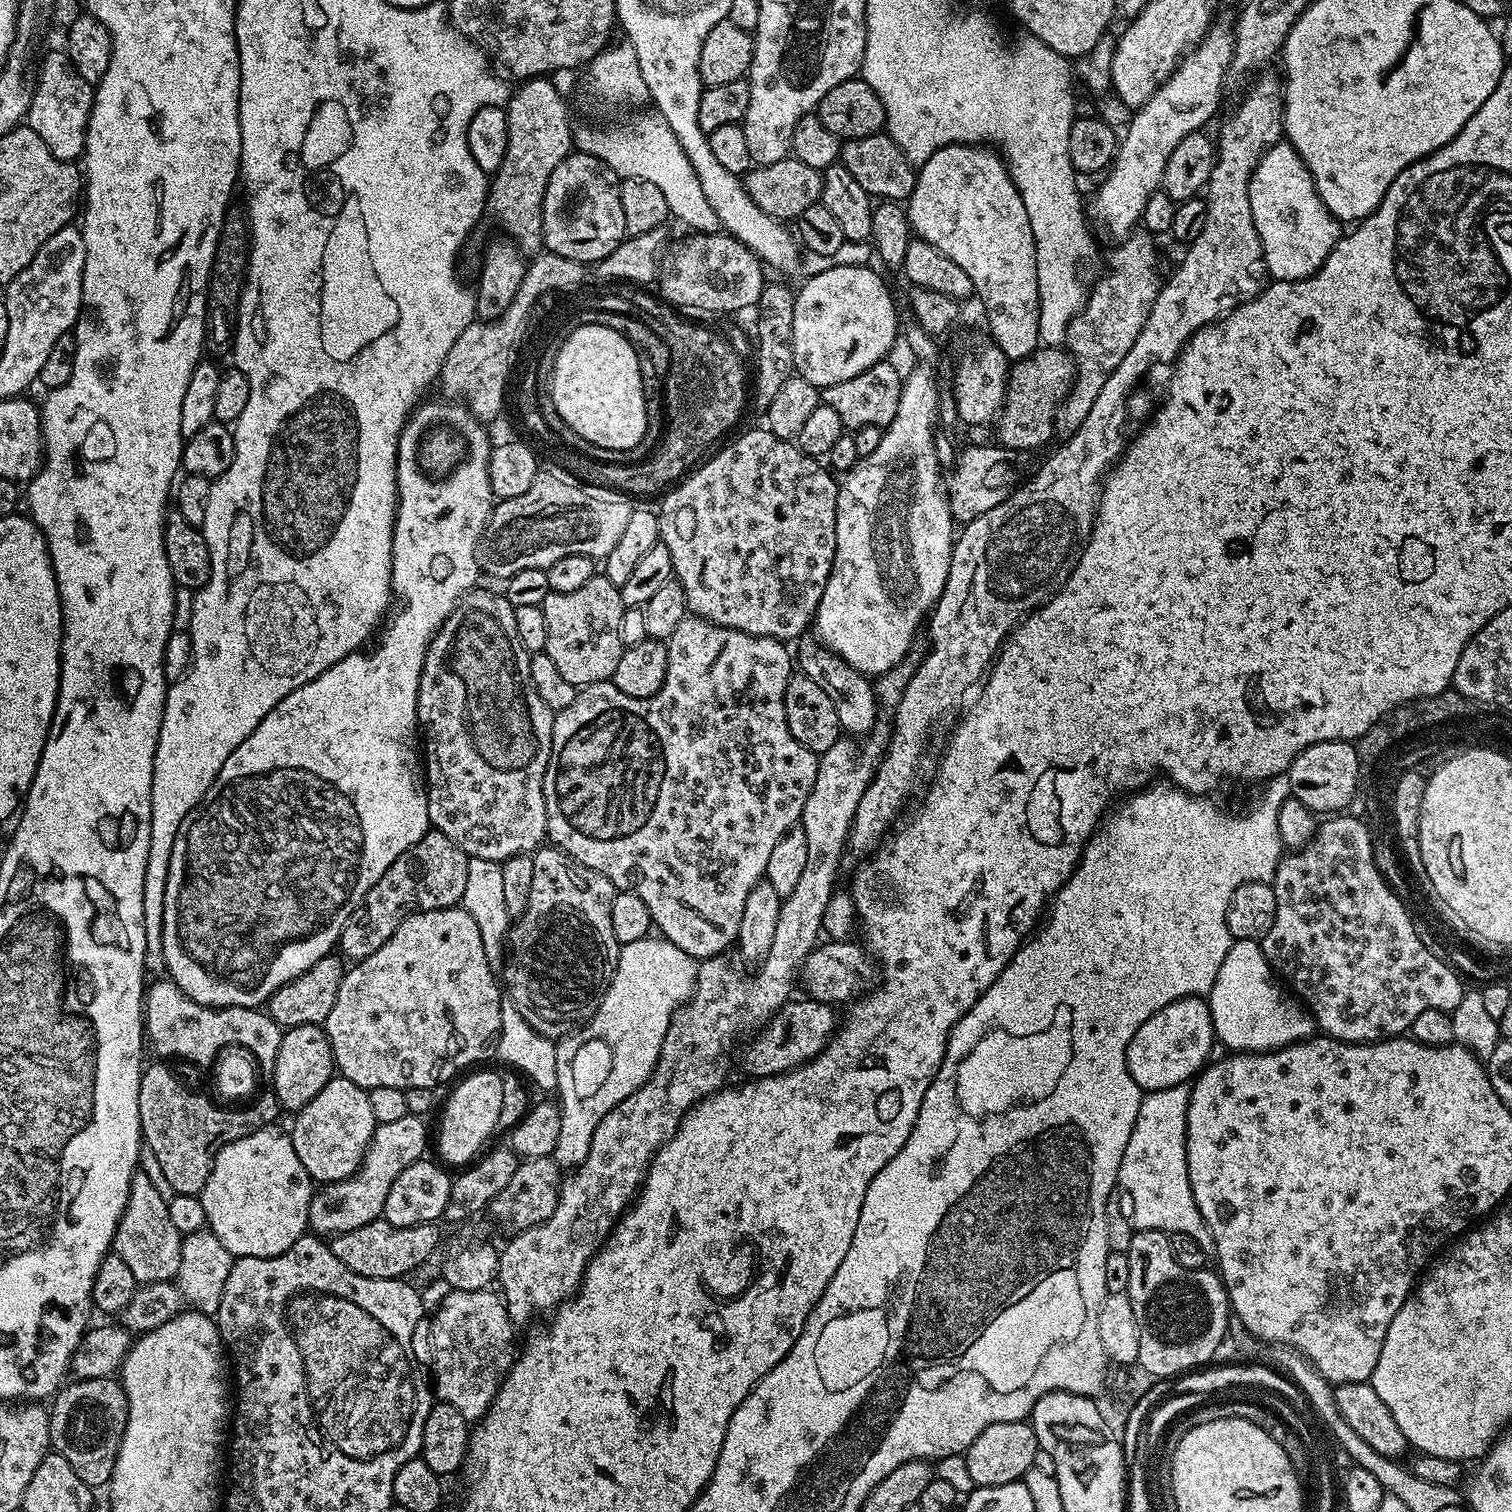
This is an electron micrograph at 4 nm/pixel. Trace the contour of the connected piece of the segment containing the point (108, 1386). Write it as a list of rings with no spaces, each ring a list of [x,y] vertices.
[[[106,1376],[65,1383],[55,1393],[48,1417],[51,1447],[74,1466],[74,1474],[93,1490],[99,1489],[99,1484],[107,1485],[112,1479],[128,1417],[128,1399],[119,1379]]]

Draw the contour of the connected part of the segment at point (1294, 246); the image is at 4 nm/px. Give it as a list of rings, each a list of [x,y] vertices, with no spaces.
[[[1287,142],[1269,148],[1268,153],[1260,159],[1256,171],[1252,173],[1250,210],[1254,214],[1254,226],[1258,230],[1258,238],[1264,251],[1264,267],[1268,269],[1269,277],[1273,281],[1305,280],[1314,275],[1324,265],[1342,235],[1341,221],[1328,213],[1314,186],[1310,170],[1304,165],[1294,146]]]

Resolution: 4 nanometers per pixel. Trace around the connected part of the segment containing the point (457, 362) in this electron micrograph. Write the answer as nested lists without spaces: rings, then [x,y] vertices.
[[[545,251],[537,255],[536,260],[524,269],[522,286],[518,286],[518,294],[514,302],[497,320],[473,322],[458,334],[458,342],[450,346],[450,354],[446,354],[446,362],[442,362],[442,370],[438,381],[443,395],[463,402],[473,412],[476,419],[489,422],[504,408],[504,391],[510,383],[509,366],[513,358],[517,341],[523,332],[524,316],[535,299],[537,292],[551,288],[555,294],[572,292],[584,280],[585,265],[577,260],[562,258],[558,254]]]

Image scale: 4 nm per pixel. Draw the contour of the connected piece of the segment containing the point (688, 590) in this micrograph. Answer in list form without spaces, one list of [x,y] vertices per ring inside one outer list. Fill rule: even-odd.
[[[764,426],[742,433],[733,444],[726,445],[721,452],[715,452],[713,451],[695,470],[689,471],[663,497],[665,500],[661,502],[660,508],[658,507],[660,543],[666,546],[666,550],[670,550],[672,570],[675,579],[680,581],[682,590],[686,594],[688,611],[691,615],[700,616],[703,620],[709,620],[718,626],[742,630],[751,636],[769,636],[785,642],[792,642],[792,639],[795,641],[807,633],[804,632],[807,628],[809,631],[818,610],[818,602],[822,602],[822,594],[826,590],[830,570],[834,566],[836,511],[840,489],[837,477],[817,457],[806,455],[793,441],[778,438]]]

